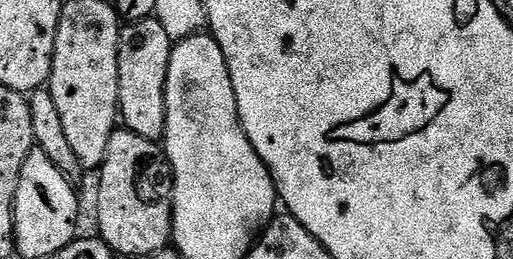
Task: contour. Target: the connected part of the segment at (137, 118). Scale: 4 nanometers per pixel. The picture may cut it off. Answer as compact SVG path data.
M155 18L128 22L120 29L118 98L120 120L127 131L147 140L163 141L166 130L166 76L174 41Z

